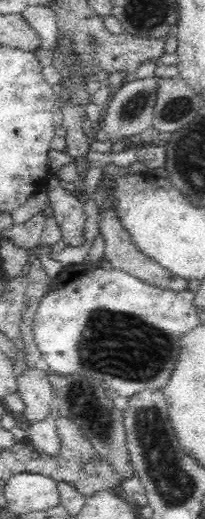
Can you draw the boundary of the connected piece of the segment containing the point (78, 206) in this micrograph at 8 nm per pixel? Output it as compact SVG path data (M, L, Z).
M62 187L48 188L47 193L50 208L62 233L62 240L68 246L83 246L86 241L83 234L86 219L85 203Z

